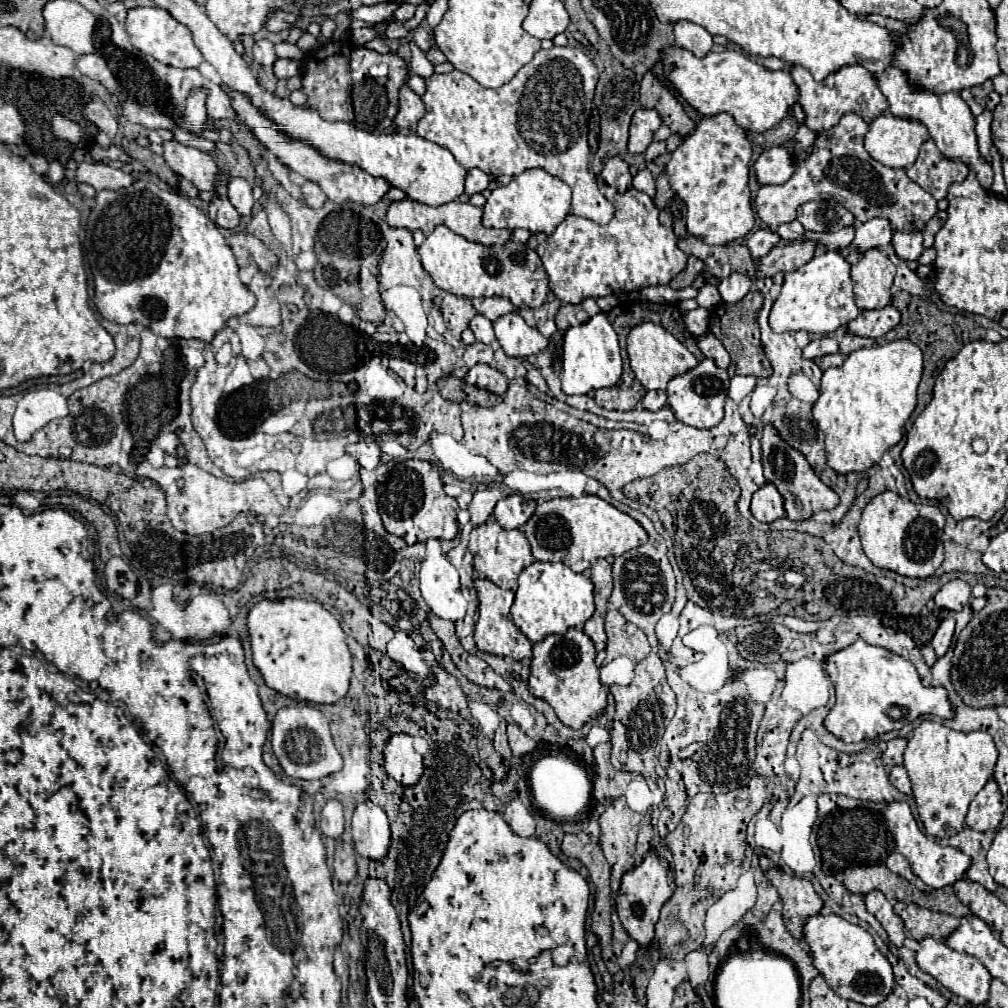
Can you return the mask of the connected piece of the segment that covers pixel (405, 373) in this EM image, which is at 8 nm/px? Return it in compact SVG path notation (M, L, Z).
M390 359L390 369L400 375L408 387L414 387L414 375L416 375L416 365L410 361L402 361L402 359Z

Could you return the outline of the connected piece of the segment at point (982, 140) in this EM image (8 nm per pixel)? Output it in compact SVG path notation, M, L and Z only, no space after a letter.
M984 111L982 115L976 117L976 137L978 137L978 149L980 149L980 157L986 161L986 163L992 163L992 157L990 157L990 141L992 141L992 135L990 135L990 121L992 121L992 113L990 111Z

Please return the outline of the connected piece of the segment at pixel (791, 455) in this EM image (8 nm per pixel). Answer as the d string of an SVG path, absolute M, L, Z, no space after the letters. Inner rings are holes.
M766 425L762 431L762 465L764 465L764 477L768 483L776 485L776 489L780 491L780 495L784 497L784 509L788 519L792 521L804 521L808 519L812 513L822 511L822 509L834 509L838 505L838 495L826 487L818 475L812 471L812 467L806 463L806 457L790 447L780 433L774 429L774 425Z

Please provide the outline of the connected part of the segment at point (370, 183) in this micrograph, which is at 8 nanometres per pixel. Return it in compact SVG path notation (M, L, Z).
M232 93L230 95L232 105L238 113L238 117L252 129L252 133L256 133L256 137L260 139L260 143L282 163L288 165L292 171L304 175L308 181L314 181L322 187L322 191L328 195L330 201L334 203L360 203L360 205L374 205L378 203L386 191L390 189L390 185L384 179L374 179L372 175L366 175L366 171L362 171L358 165L348 165L348 163L338 163L338 161L330 161L326 157L322 157L318 151L314 151L314 147L302 143L302 141L290 141L286 135L282 135L274 123L270 123L270 119L266 119L242 93Z

